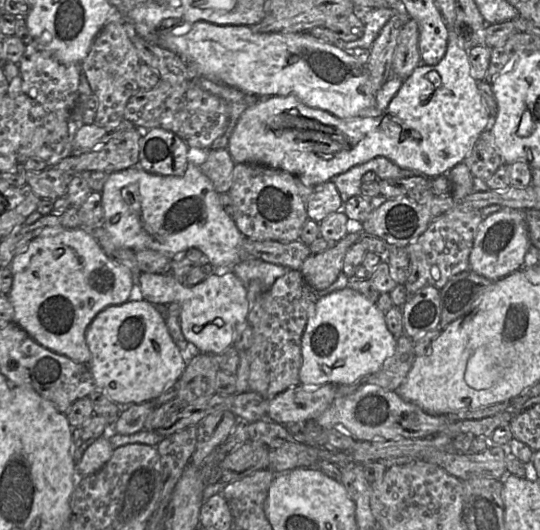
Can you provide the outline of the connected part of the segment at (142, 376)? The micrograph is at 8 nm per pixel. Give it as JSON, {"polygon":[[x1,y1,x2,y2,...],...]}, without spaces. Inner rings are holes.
{"polygon":[[129,300,99,312,85,332,85,341,91,353,89,368,96,387,120,406,154,400,171,383,178,382,187,367,165,320,145,300]]}

